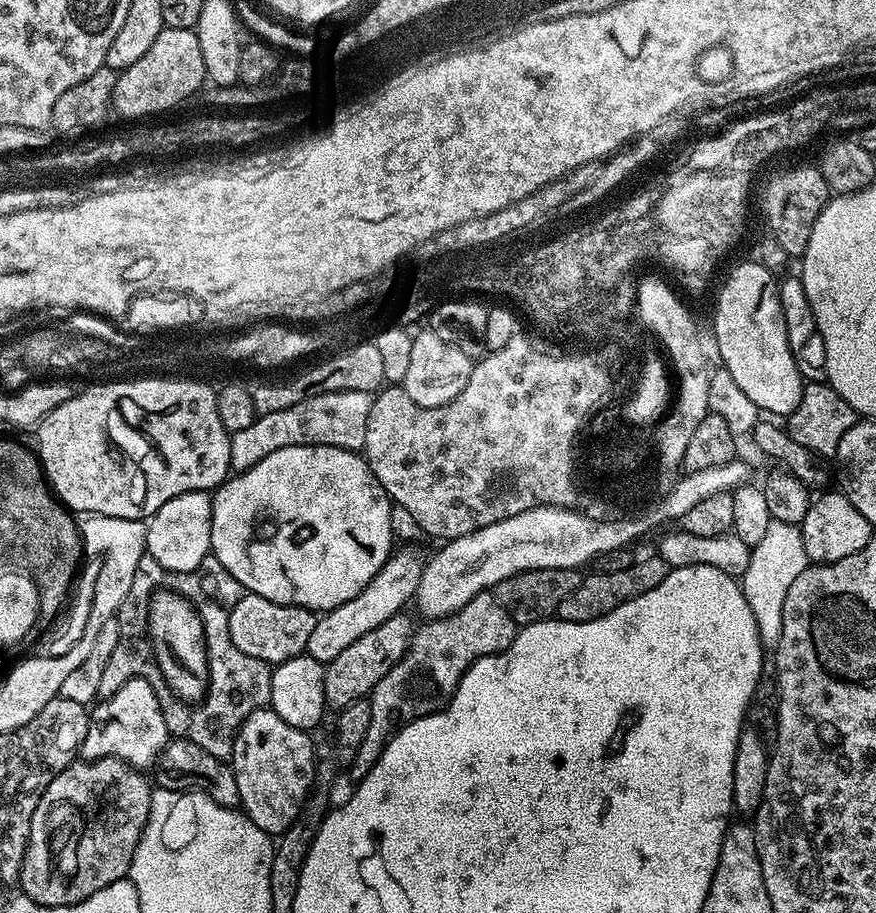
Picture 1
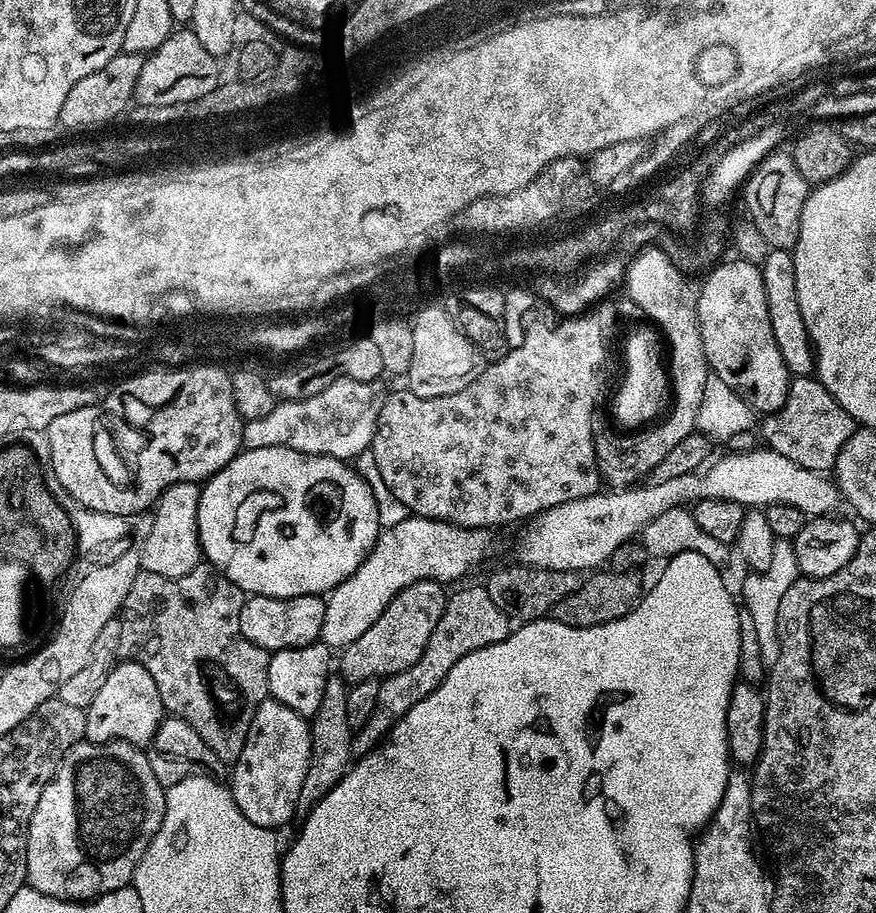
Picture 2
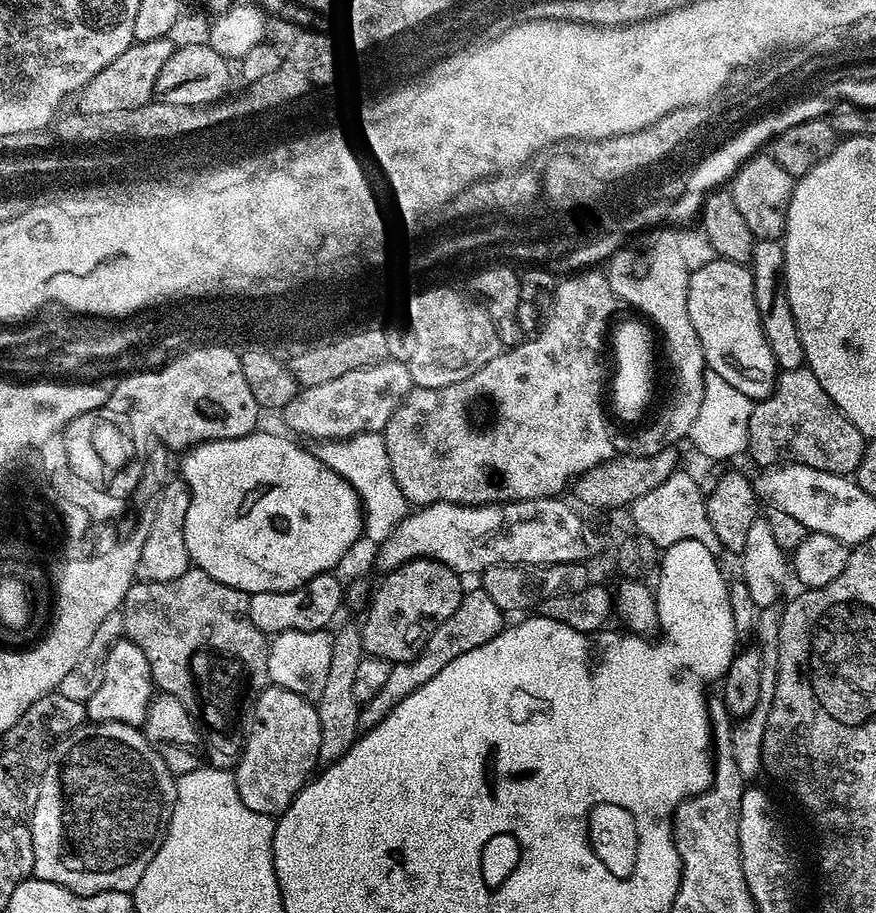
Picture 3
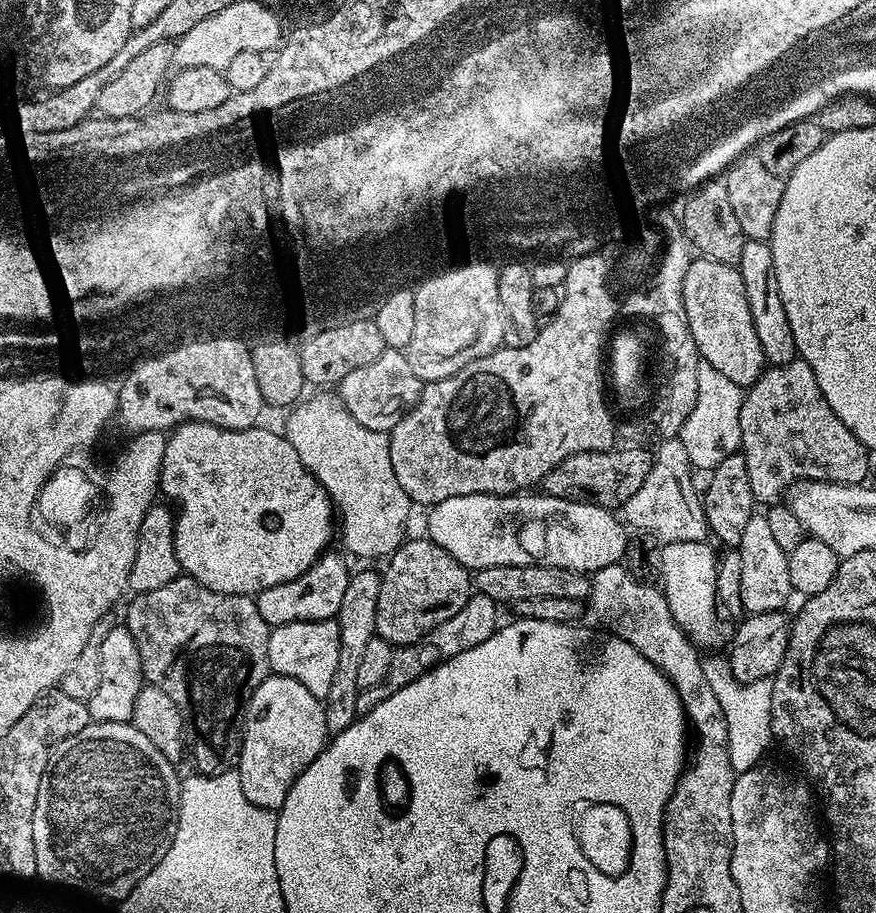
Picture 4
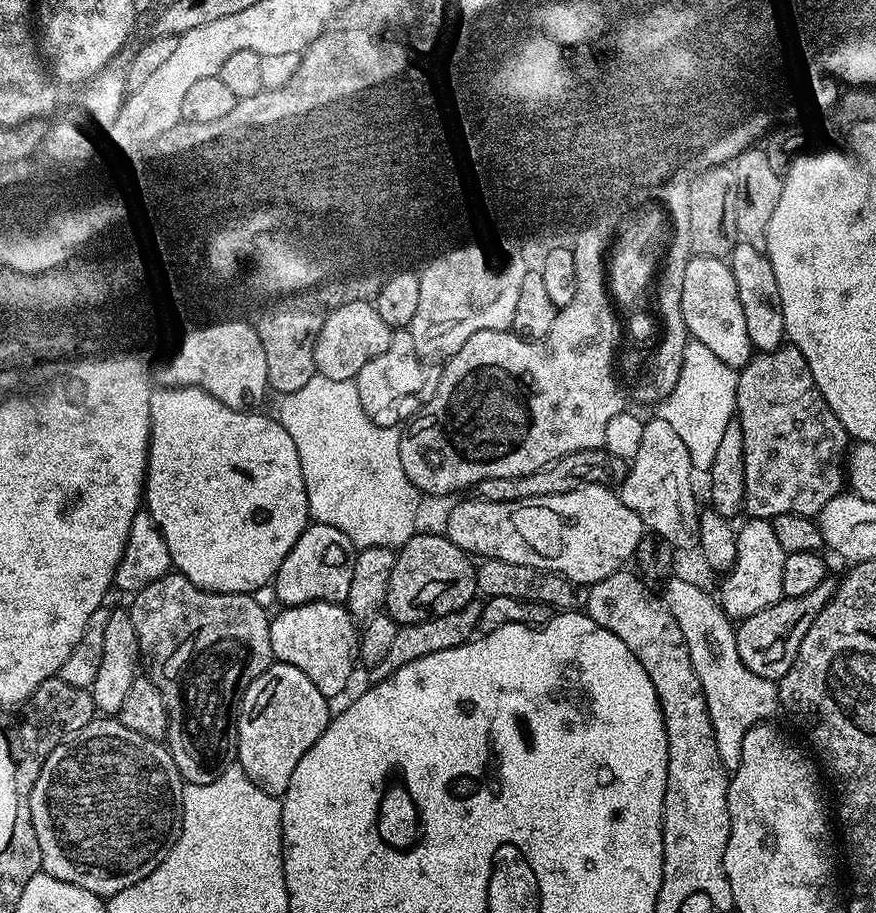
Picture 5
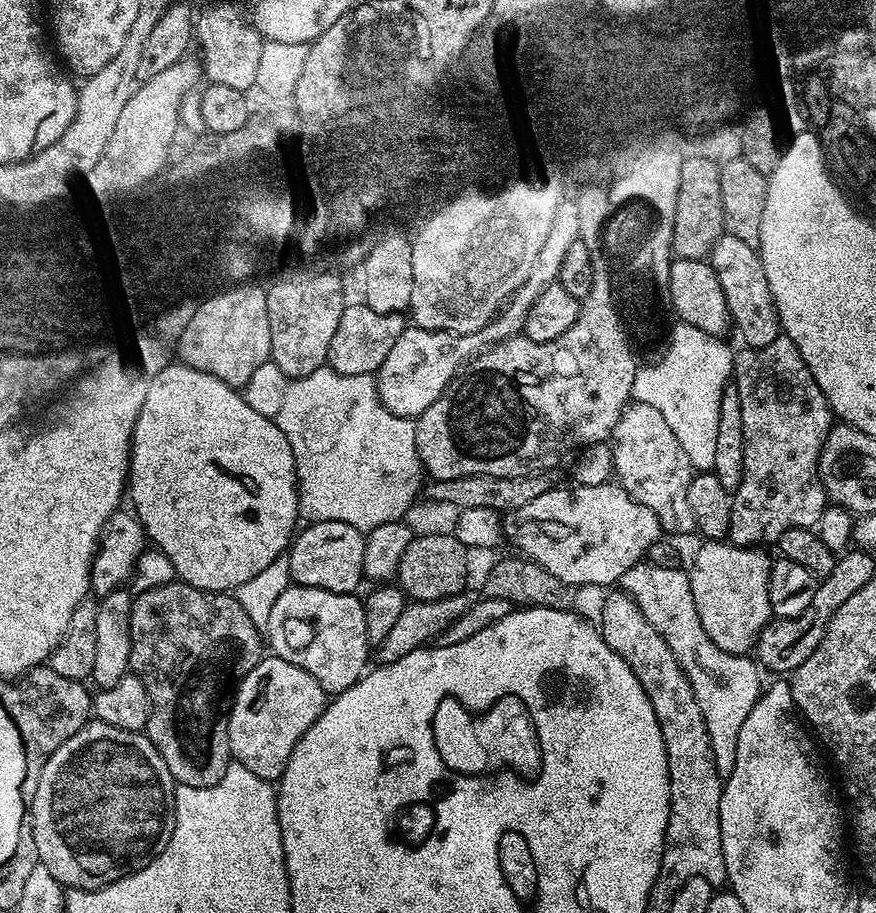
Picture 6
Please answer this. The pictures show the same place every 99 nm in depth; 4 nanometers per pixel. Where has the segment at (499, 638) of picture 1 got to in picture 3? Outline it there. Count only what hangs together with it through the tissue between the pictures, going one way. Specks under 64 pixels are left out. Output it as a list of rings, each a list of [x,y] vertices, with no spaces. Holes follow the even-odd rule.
[[[483,590],[475,591],[465,591],[458,610],[454,610],[454,614],[450,614],[450,618],[446,618],[446,622],[442,622],[442,626],[438,626],[434,634],[430,634],[430,642],[426,642],[426,646],[413,660],[392,665],[386,686],[382,686],[382,691],[374,694],[374,698],[370,698],[370,702],[366,702],[360,709],[358,726],[361,733],[369,732],[371,728],[378,726],[378,722],[382,722],[382,718],[386,718],[386,714],[390,714],[390,710],[394,710],[398,702],[402,702],[402,698],[414,694],[418,686],[426,686],[426,682],[430,682],[430,678],[434,678],[438,670],[443,670],[448,663],[454,662],[458,654],[466,654],[466,650],[474,650],[474,646],[482,646],[482,642],[490,642],[499,632],[504,631],[505,613],[501,612],[498,606],[494,606],[490,594]]]

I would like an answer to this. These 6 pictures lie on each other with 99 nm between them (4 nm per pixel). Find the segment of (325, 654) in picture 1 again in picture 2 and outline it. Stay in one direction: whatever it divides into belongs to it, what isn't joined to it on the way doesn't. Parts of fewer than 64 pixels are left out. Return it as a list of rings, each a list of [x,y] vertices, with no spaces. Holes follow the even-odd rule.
[[[408,515],[398,526],[381,531],[370,554],[337,588],[326,596],[326,614],[322,618],[319,643],[333,650],[350,646],[365,630],[378,622],[382,610],[403,588],[419,580],[439,580],[451,585],[451,580],[470,571],[492,548],[493,529],[463,528],[445,520]]]

